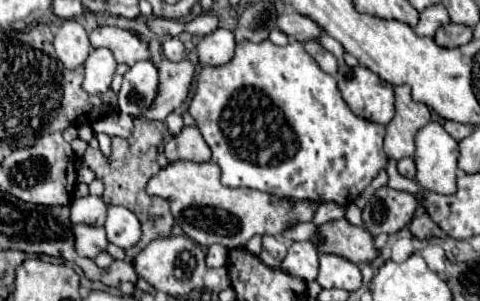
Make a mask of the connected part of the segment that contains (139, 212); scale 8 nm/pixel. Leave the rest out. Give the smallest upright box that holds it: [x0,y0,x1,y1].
[84,120,172,250]

